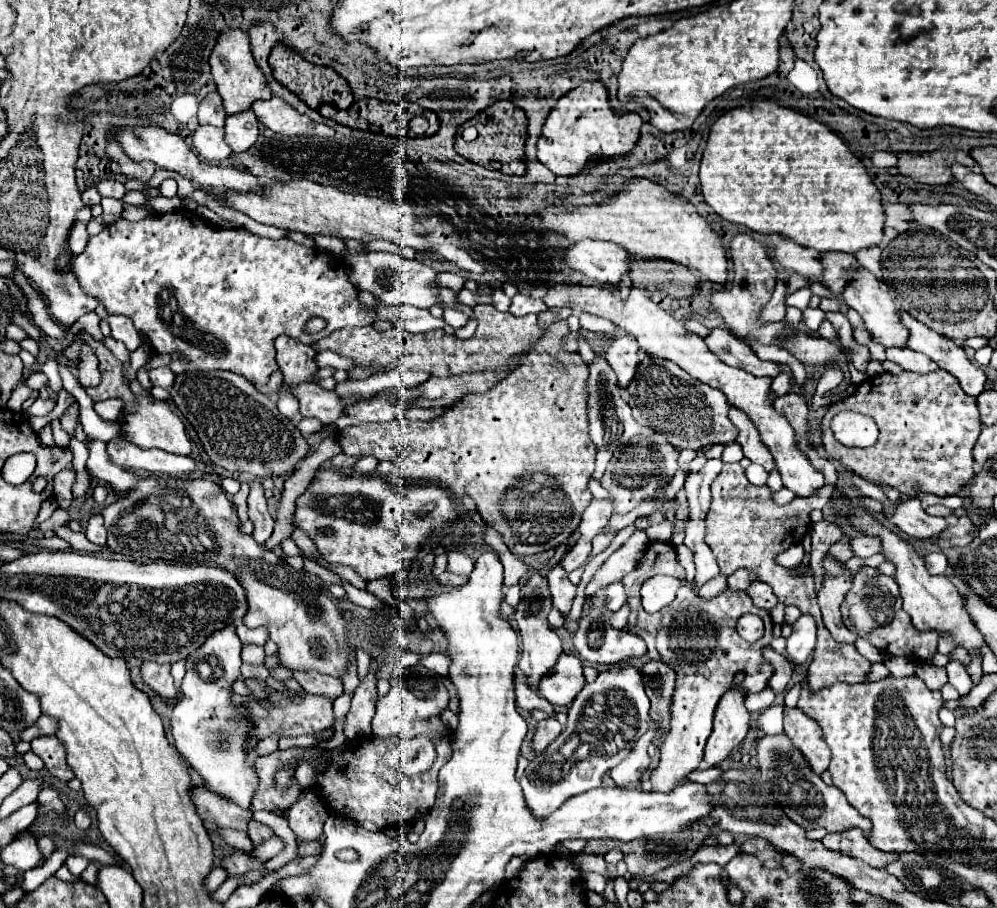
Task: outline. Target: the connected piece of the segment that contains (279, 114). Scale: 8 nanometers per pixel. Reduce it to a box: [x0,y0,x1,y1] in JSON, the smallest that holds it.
[252,97,334,137]

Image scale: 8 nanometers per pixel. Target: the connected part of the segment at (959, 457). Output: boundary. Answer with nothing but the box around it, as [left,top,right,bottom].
[822,369,980,497]

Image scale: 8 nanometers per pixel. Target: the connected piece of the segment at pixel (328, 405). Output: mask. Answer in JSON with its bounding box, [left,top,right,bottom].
[290,383,346,427]

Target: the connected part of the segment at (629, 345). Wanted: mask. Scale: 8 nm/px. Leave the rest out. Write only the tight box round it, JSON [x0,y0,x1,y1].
[604,335,644,387]

